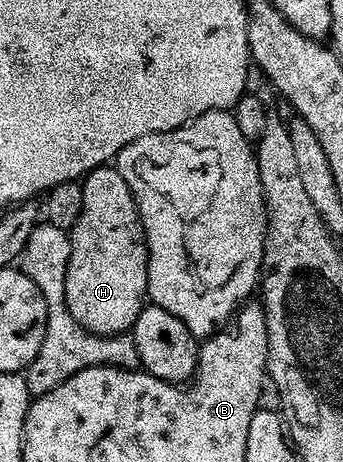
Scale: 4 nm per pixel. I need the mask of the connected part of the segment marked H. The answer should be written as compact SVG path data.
M117 166L97 167L91 175L86 176L81 186L84 197L83 213L76 221L74 229L69 232L72 257L68 261L66 274L66 304L72 317L76 317L76 321L80 321L80 325L88 329L91 335L124 335L133 332L148 299L150 251L146 247L142 218L132 189L128 189L128 181L124 181Z

